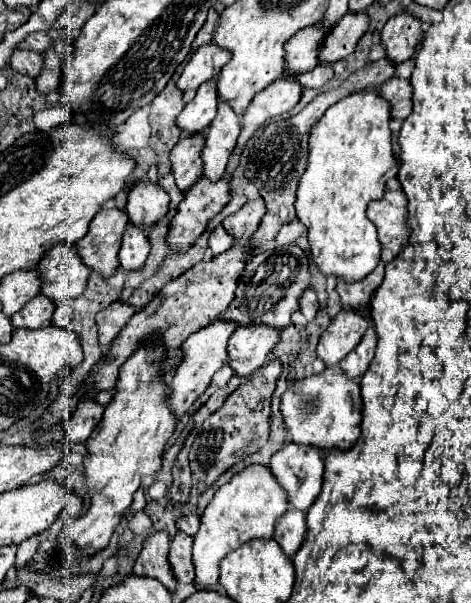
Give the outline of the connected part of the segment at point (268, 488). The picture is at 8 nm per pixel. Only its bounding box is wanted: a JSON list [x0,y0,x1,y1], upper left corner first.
[193,466,289,586]

